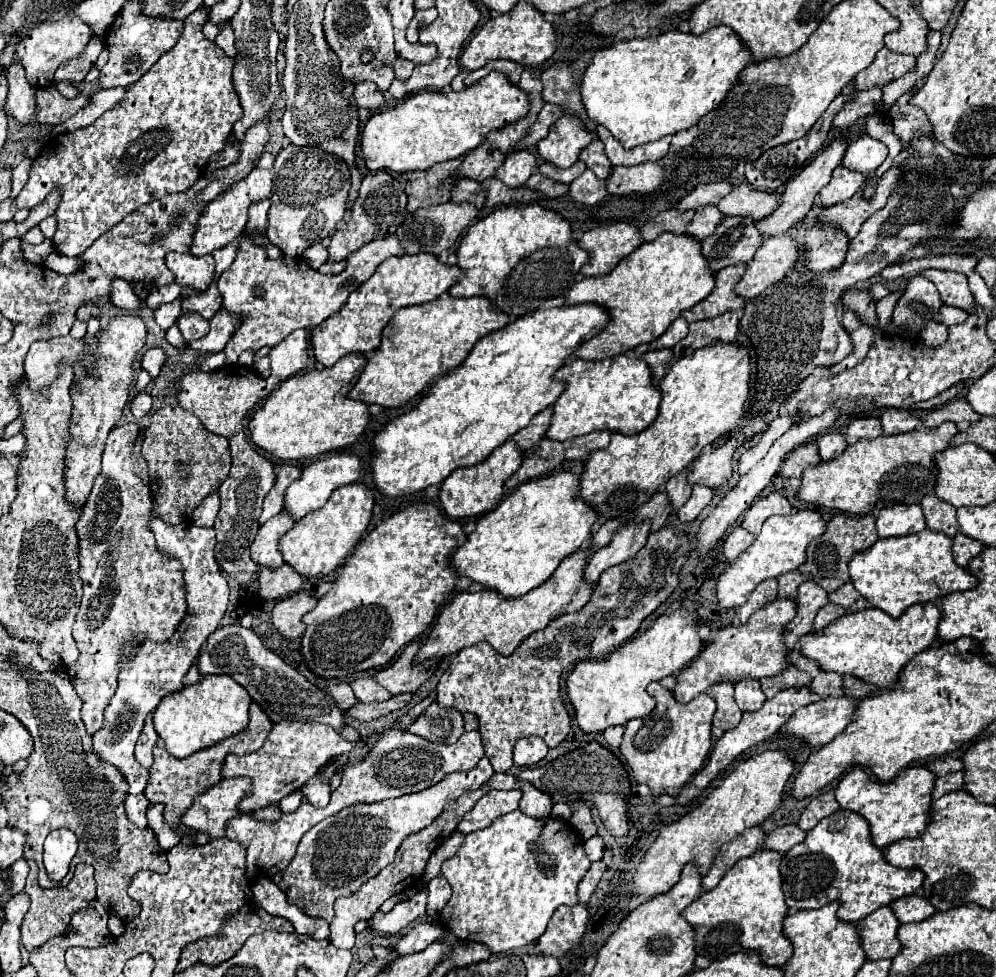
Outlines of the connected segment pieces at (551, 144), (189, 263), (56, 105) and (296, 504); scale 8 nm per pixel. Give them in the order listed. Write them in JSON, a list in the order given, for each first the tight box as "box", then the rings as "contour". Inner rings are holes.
[{"box":[537,117,593,169],"contour":[[[559,117],[545,139],[537,143],[537,153],[543,161],[567,169],[577,159],[581,149],[585,149],[593,141],[591,133],[579,125],[579,121],[571,121],[571,117]]]},{"box":[165,253,215,293],"contour":[[[167,253],[165,265],[175,275],[177,285],[185,285],[205,293],[213,283],[213,273],[215,273],[213,255],[191,257],[189,253]]]},{"box":[35,85,89,125],"contour":[[[53,85],[39,87],[35,91],[35,123],[59,125],[87,105],[89,97],[79,95],[77,99],[65,99]]]},{"box":[283,453,363,521],"contour":[[[333,453],[329,457],[323,457],[323,459],[317,459],[315,463],[311,463],[309,467],[305,467],[301,471],[301,477],[297,481],[293,481],[287,491],[285,491],[285,503],[283,503],[283,509],[295,519],[299,521],[301,517],[305,517],[307,513],[315,511],[315,509],[321,509],[321,505],[331,497],[331,493],[337,489],[337,487],[343,487],[343,485],[349,485],[349,483],[355,483],[363,477],[363,469],[361,469],[361,459],[355,457],[353,453]]]}]

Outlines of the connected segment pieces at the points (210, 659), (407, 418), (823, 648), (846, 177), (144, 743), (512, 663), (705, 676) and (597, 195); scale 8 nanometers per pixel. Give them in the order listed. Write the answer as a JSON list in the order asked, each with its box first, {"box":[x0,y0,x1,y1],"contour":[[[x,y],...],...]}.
[{"box":[197,625,359,742],"contour":[[[227,625],[217,631],[213,631],[205,643],[205,647],[199,651],[197,669],[201,675],[209,673],[223,673],[233,677],[239,685],[243,685],[251,699],[267,713],[271,721],[317,721],[317,723],[329,723],[343,729],[343,735],[351,742],[357,742],[359,733],[345,725],[343,711],[335,705],[333,697],[321,689],[317,689],[313,683],[309,683],[303,675],[299,675],[293,667],[289,667],[279,655],[269,651],[265,645],[261,645],[259,637],[241,625]]]},{"box":[369,303,609,497],"contour":[[[591,303],[573,307],[563,305],[519,317],[507,327],[483,337],[455,371],[439,377],[431,385],[429,393],[419,401],[419,405],[415,405],[409,413],[403,413],[375,433],[371,443],[373,459],[369,463],[375,487],[385,497],[405,497],[409,493],[423,491],[429,485],[441,483],[459,467],[473,467],[485,461],[493,453],[493,449],[497,449],[513,433],[523,429],[533,415],[557,401],[565,385],[555,381],[553,373],[565,363],[567,357],[573,355],[573,351],[581,343],[595,337],[605,327],[607,319],[609,317],[605,309]]]},{"box":[799,603,939,687],"contour":[[[935,603],[911,605],[903,617],[893,619],[887,613],[867,607],[857,613],[847,613],[819,631],[811,631],[799,639],[799,653],[815,661],[821,671],[833,671],[839,675],[853,675],[875,687],[893,687],[899,679],[901,669],[917,653],[931,647],[935,641],[939,613]]]},{"box":[819,165,865,207],"contour":[[[843,165],[835,167],[831,183],[825,185],[819,193],[819,199],[823,203],[823,207],[831,207],[837,203],[843,203],[847,199],[851,199],[865,183],[865,175],[859,171],[849,171]]]},{"box":[135,715,157,767],"contour":[[[149,715],[145,727],[143,727],[143,733],[137,741],[137,747],[135,747],[135,759],[143,765],[143,767],[151,767],[151,761],[153,761],[153,755],[151,755],[151,749],[155,747],[155,741],[157,741],[157,733],[153,729],[153,719]]]},{"box":[437,526,691,773],"contour":[[[666,526],[660,530],[652,532],[647,539],[647,545],[629,561],[623,565],[615,565],[599,577],[599,583],[591,595],[591,601],[577,613],[573,615],[561,615],[553,619],[543,631],[533,633],[527,637],[519,649],[515,649],[513,655],[503,657],[499,655],[491,645],[487,643],[477,643],[467,649],[461,649],[453,661],[449,663],[447,671],[443,673],[439,685],[437,685],[437,703],[439,707],[451,707],[457,709],[459,713],[473,713],[479,721],[479,733],[483,741],[485,755],[489,757],[493,769],[499,773],[507,773],[513,767],[513,745],[521,737],[531,737],[539,735],[549,747],[557,747],[565,735],[569,733],[571,719],[569,713],[561,701],[559,689],[561,689],[561,679],[565,673],[579,663],[579,659],[597,659],[607,653],[611,653],[619,643],[627,641],[641,625],[641,621],[651,615],[677,587],[679,583],[679,571],[685,565],[687,557],[691,551],[689,537],[677,529]]]},{"box":[673,599,795,703],"contour":[[[775,599],[761,607],[751,619],[737,627],[725,627],[717,631],[717,635],[705,645],[705,649],[695,657],[679,675],[673,695],[679,703],[687,703],[697,697],[701,691],[723,683],[725,677],[733,677],[733,683],[741,679],[763,679],[775,677],[775,673],[791,667],[787,663],[787,651],[783,649],[783,629],[787,621],[795,617],[795,601],[793,599]]]},{"box":[569,169,607,205],"contour":[[[587,169],[581,177],[577,177],[571,183],[571,193],[569,193],[575,201],[583,203],[583,205],[595,205],[599,201],[605,199],[607,195],[607,187],[605,181],[597,179],[595,173],[591,169]]]}]

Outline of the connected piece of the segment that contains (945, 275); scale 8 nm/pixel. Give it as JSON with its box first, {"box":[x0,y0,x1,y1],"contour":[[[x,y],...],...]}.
{"box":[923,269,975,311],"contour":[[[927,269],[923,275],[935,283],[939,295],[943,297],[945,305],[959,307],[963,311],[969,311],[975,301],[973,295],[967,287],[967,277],[963,273],[951,273],[951,271],[937,271],[937,269]]]}

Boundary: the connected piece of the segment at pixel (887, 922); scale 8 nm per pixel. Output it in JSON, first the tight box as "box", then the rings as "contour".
{"box":[859,907,899,961],"contour":[[[881,907],[861,919],[859,927],[859,941],[869,961],[877,959],[891,959],[899,953],[899,941],[895,941],[895,933],[899,929],[899,921],[889,907]]]}

